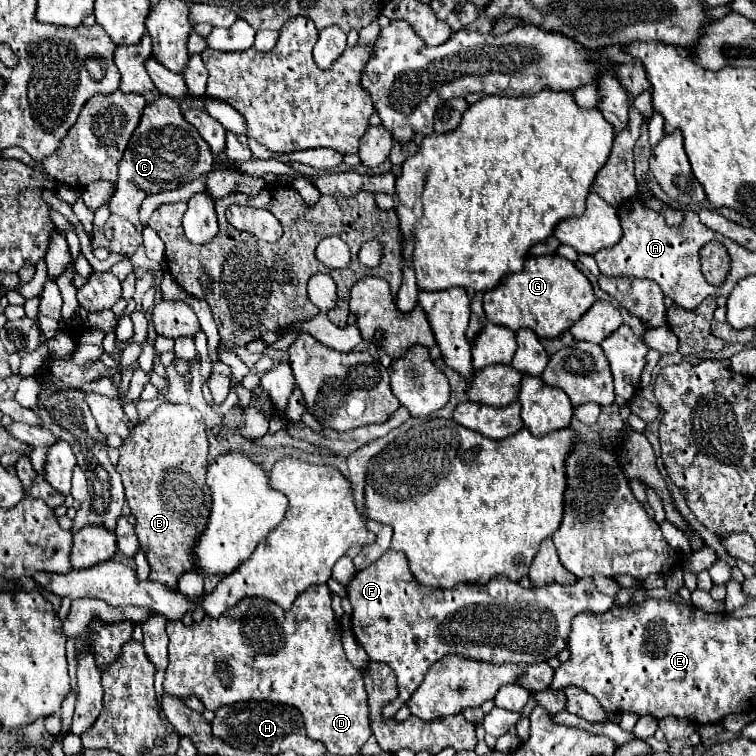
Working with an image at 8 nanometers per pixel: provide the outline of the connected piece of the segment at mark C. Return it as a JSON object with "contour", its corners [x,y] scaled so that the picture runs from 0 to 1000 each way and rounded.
{"contour":[[[212,123],[206,134],[193,139],[185,165],[169,187],[169,197],[164,200],[164,208],[159,213],[159,231],[153,239],[151,261],[146,266],[146,282],[161,284],[172,290],[180,300],[185,300],[183,276],[190,261],[220,250],[243,247],[265,231],[272,231],[280,224],[280,218],[283,205],[278,194],[270,189],[262,173],[254,165],[249,165],[249,160],[243,160],[238,136]]]}

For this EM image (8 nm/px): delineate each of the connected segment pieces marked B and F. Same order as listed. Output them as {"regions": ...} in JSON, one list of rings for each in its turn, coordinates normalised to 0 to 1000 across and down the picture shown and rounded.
{"regions":[[[[249,533],[212,536],[201,552],[185,557],[167,586],[159,591],[156,607],[156,626],[164,636],[167,663],[180,684],[180,708],[185,716],[185,726],[196,737],[201,750],[198,766],[222,774],[225,779],[235,776],[235,763],[243,755],[257,755],[254,747],[254,721],[259,710],[275,692],[278,681],[278,647],[272,644],[272,618],[275,618],[275,578],[272,578],[272,560],[265,544],[251,538]]],[[[511,729],[497,745],[474,755],[460,771],[460,792],[466,798],[466,835],[471,848],[476,848],[489,874],[516,880],[526,898],[526,922],[505,935],[505,946],[511,951],[521,948],[521,943],[553,911],[569,880],[582,874],[587,866],[608,866],[646,877],[717,877],[749,858],[754,821],[765,811],[799,811],[812,803],[812,792],[794,784],[783,763],[765,766],[759,774],[728,771],[701,779],[672,769],[672,763],[653,763],[640,776],[606,774],[601,779],[582,779],[550,774],[537,737],[524,729]]]]}

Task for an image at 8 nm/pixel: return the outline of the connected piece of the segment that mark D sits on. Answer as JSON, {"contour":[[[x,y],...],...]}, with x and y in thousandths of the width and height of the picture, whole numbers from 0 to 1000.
{"contour":[[[413,774],[413,779],[402,782],[384,806],[373,806],[370,800],[341,790],[320,792],[315,800],[317,819],[312,819],[307,808],[299,808],[288,819],[270,816],[267,824],[257,824],[254,829],[243,829],[241,821],[220,821],[225,877],[217,893],[217,914],[230,922],[259,919],[278,940],[315,927],[360,927],[384,933],[399,943],[405,972],[429,983],[434,996],[474,996],[492,972],[487,922],[479,888],[466,882],[455,866],[450,827],[437,803],[434,774]]]}

